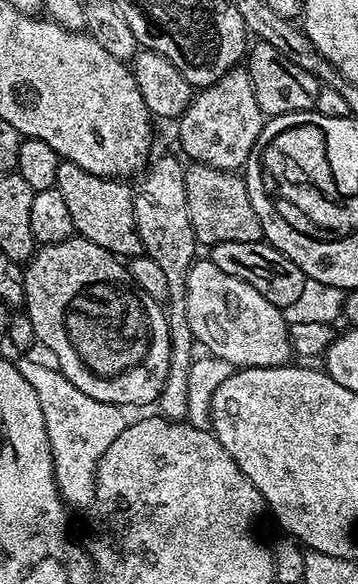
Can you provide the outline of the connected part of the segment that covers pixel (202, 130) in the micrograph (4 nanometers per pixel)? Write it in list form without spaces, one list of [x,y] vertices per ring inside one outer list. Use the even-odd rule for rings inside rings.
[[[247,70],[228,71],[218,82],[195,92],[192,104],[178,120],[180,126],[180,147],[189,155],[192,163],[201,163],[219,171],[239,172],[248,162],[250,153],[258,141],[258,133],[262,133],[266,117],[258,109],[258,101],[254,97],[254,85],[250,81]]]

